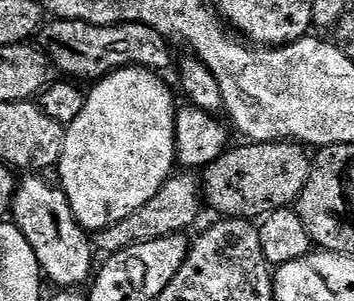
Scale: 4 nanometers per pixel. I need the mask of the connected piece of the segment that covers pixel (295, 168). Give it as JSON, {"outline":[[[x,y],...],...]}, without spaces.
{"outline":[[[292,142],[276,143],[244,143],[243,146],[230,147],[225,153],[214,161],[213,164],[204,167],[201,174],[201,186],[204,201],[219,213],[220,217],[245,218],[257,220],[267,217],[273,211],[288,209],[294,205],[303,191],[304,184],[310,174],[310,157],[300,145]]]}

